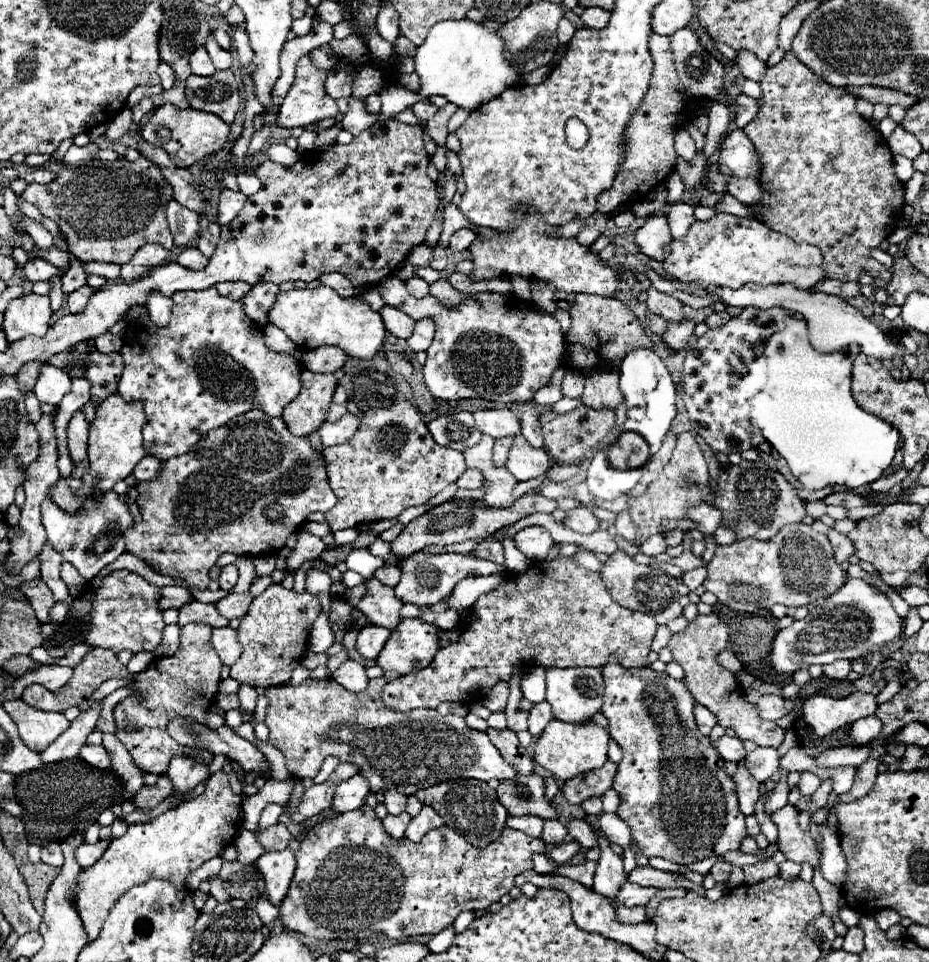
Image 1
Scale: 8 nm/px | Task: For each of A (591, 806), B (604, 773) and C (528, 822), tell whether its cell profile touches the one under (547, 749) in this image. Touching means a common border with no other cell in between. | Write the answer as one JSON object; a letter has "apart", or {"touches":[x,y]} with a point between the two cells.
{"A":"apart","B":{"touches":[586,771]},"C":"apart"}

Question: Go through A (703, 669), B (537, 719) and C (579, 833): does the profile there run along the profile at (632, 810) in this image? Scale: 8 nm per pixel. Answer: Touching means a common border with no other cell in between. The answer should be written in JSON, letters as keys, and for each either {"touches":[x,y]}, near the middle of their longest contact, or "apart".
{"A":{"touches":[690,692]},"B":"apart","C":"apart"}

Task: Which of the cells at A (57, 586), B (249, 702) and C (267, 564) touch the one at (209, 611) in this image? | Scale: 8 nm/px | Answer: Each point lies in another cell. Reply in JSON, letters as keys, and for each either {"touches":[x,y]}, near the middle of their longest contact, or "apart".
{"A":"apart","B":"apart","C":"apart"}

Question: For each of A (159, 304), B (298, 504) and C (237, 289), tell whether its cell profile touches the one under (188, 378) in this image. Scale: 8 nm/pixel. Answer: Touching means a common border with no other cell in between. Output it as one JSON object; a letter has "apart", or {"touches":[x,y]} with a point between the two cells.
{"A":{"touches":[169,318]},"B":{"touches":[223,425]},"C":{"touches":[225,295]}}

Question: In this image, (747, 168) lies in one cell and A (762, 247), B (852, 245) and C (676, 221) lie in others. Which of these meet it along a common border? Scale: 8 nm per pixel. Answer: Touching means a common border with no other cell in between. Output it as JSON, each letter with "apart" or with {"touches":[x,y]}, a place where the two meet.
{"A":"apart","B":{"touches":[756,151]},"C":"apart"}

